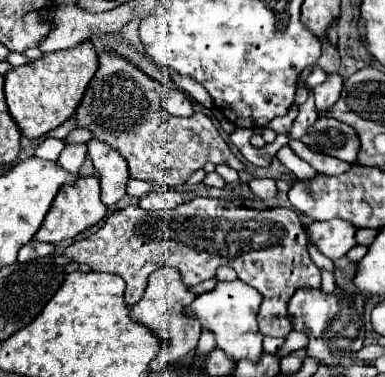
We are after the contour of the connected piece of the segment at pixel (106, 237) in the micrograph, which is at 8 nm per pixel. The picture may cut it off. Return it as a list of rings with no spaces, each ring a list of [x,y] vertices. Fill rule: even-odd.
[[[192,198],[190,202],[174,208],[174,210],[142,210],[136,204],[130,204],[122,210],[110,214],[104,224],[92,236],[84,240],[76,240],[68,248],[64,248],[64,256],[76,264],[86,264],[94,272],[114,272],[124,278],[126,306],[136,304],[146,288],[148,276],[164,266],[170,264],[182,276],[186,286],[196,286],[208,278],[214,278],[218,266],[230,266],[236,270],[238,278],[262,294],[262,304],[258,312],[258,328],[266,336],[286,336],[292,326],[288,320],[288,300],[300,288],[320,288],[322,274],[320,268],[312,262],[308,254],[308,240],[306,230],[298,218],[298,212],[290,208],[274,208],[274,210],[252,210],[240,204],[234,204],[224,198]]]

